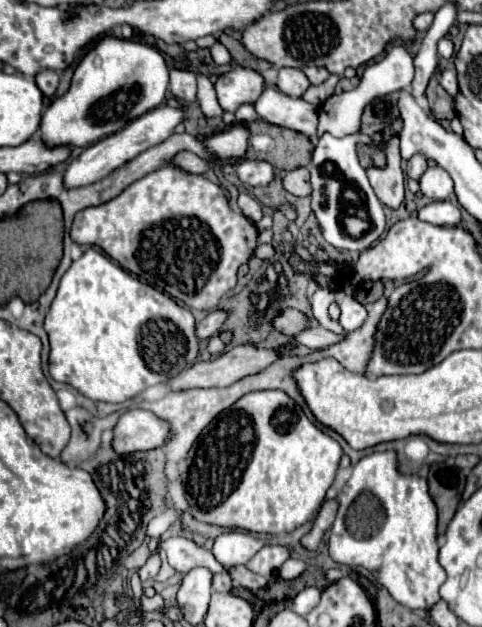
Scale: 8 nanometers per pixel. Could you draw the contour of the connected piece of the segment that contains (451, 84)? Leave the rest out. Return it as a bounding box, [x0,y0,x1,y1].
[440,68,458,98]

